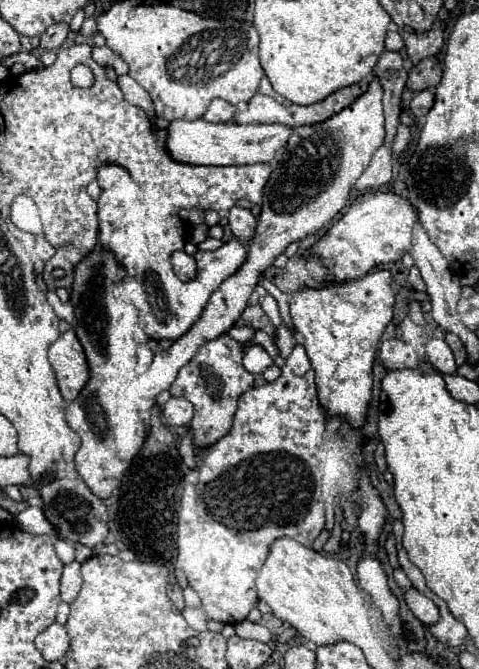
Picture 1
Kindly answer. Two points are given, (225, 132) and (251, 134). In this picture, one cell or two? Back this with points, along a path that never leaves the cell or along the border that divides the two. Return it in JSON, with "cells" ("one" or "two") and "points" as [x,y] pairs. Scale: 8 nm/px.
{"cells":"one","points":[[238,133]]}

